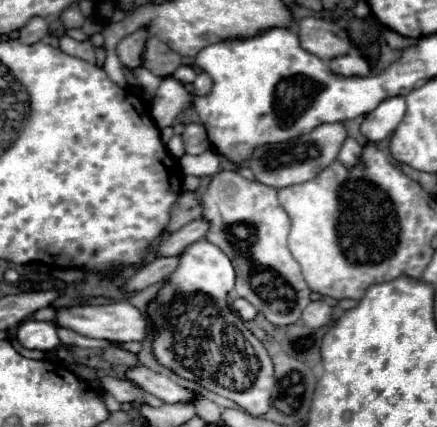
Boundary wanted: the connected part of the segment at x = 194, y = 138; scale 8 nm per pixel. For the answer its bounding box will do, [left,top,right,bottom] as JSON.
[182,123,212,155]

